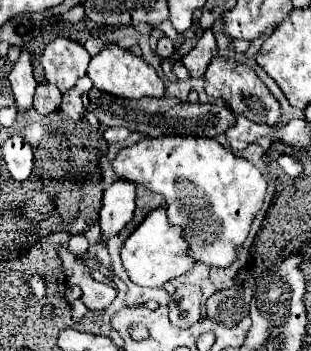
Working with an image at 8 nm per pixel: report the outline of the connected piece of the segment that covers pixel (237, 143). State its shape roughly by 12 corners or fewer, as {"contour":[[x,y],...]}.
{"contour":[[236,114],[226,138],[234,150],[242,150],[258,138],[270,136],[274,128],[254,124]]}

